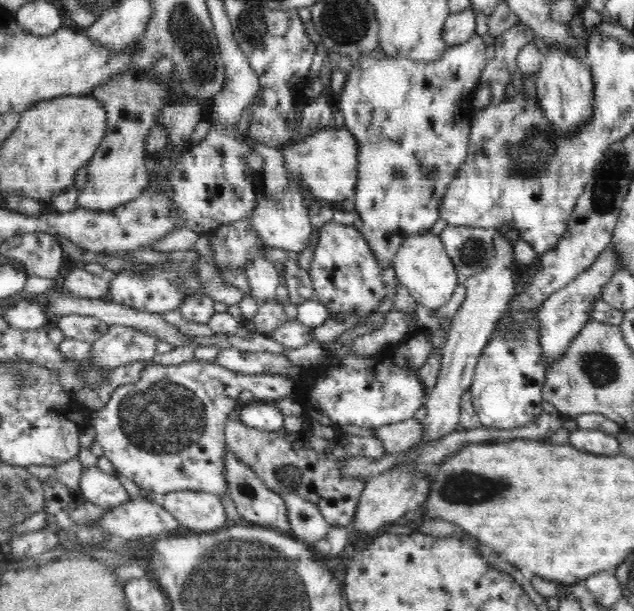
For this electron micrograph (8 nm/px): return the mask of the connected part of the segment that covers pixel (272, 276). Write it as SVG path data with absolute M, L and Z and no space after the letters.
M259 256L245 267L244 271L252 298L258 301L275 300L276 288L279 284L276 265Z

